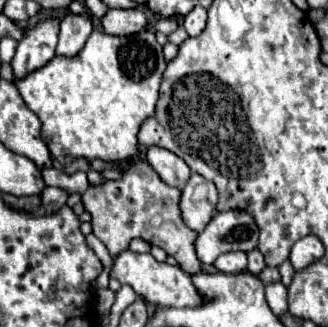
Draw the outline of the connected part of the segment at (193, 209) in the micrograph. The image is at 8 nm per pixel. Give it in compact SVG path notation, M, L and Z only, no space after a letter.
M193 174L181 192L179 206L181 206L183 222L193 230L203 232L203 228L207 228L207 224L211 222L211 216L215 216L217 212L215 208L217 200L219 198L215 184L211 184L199 174Z

